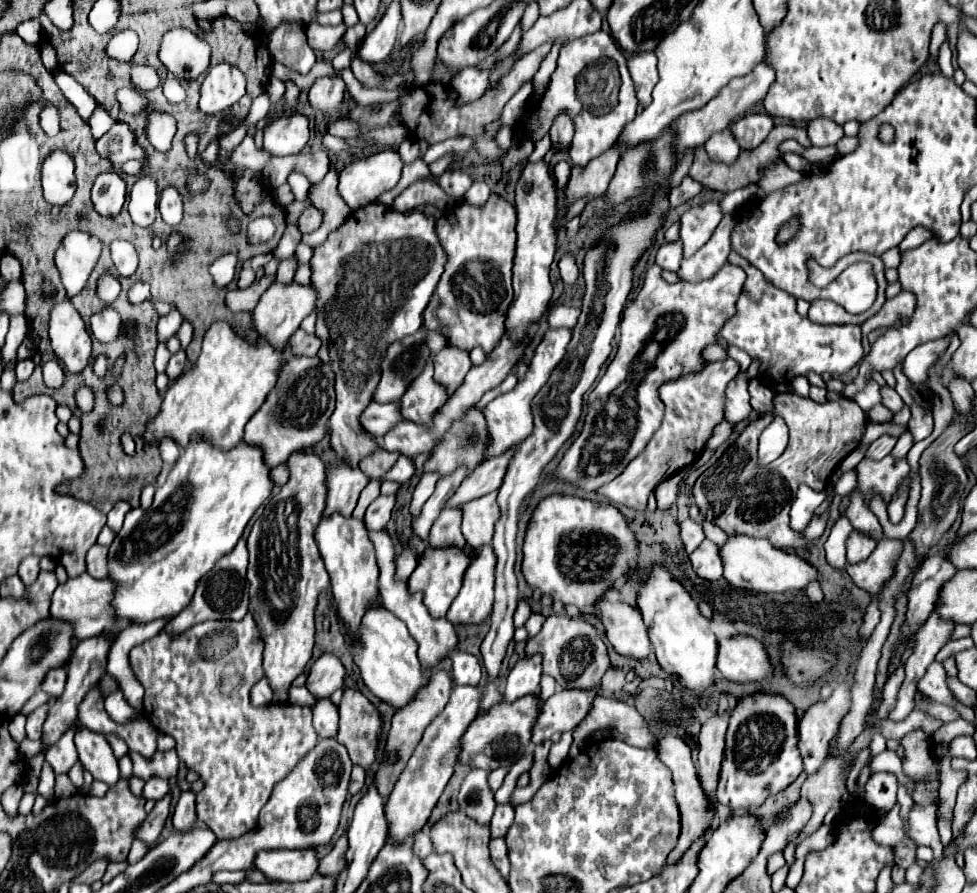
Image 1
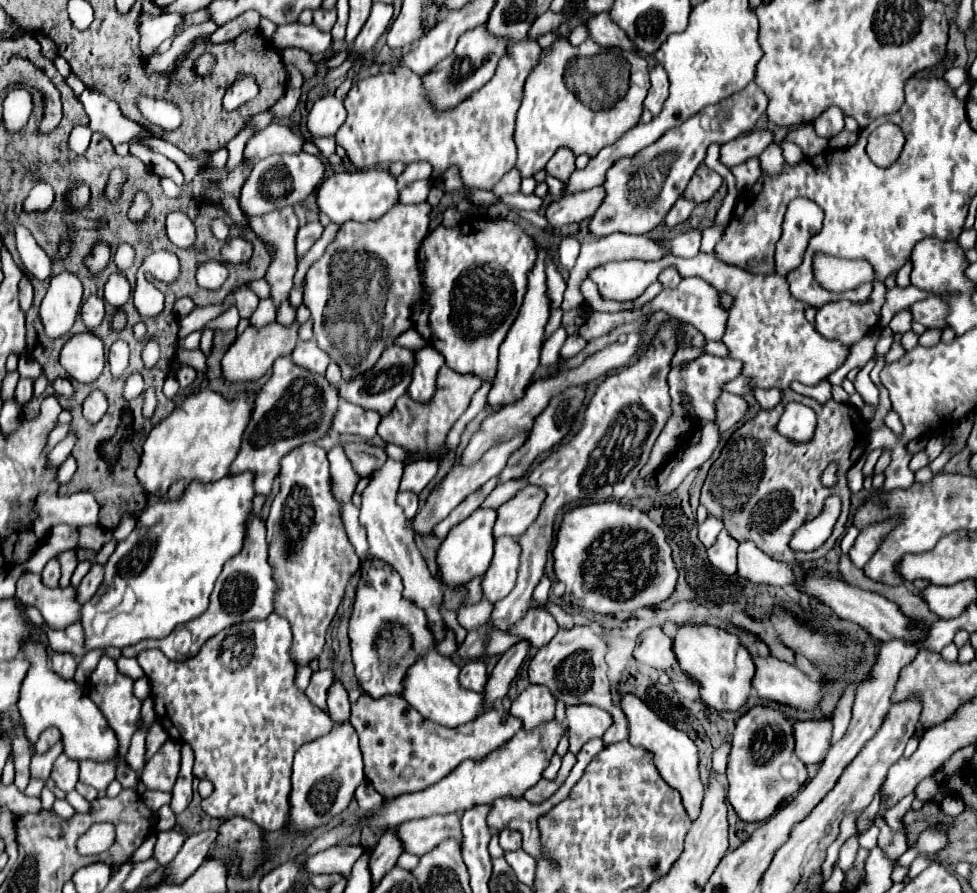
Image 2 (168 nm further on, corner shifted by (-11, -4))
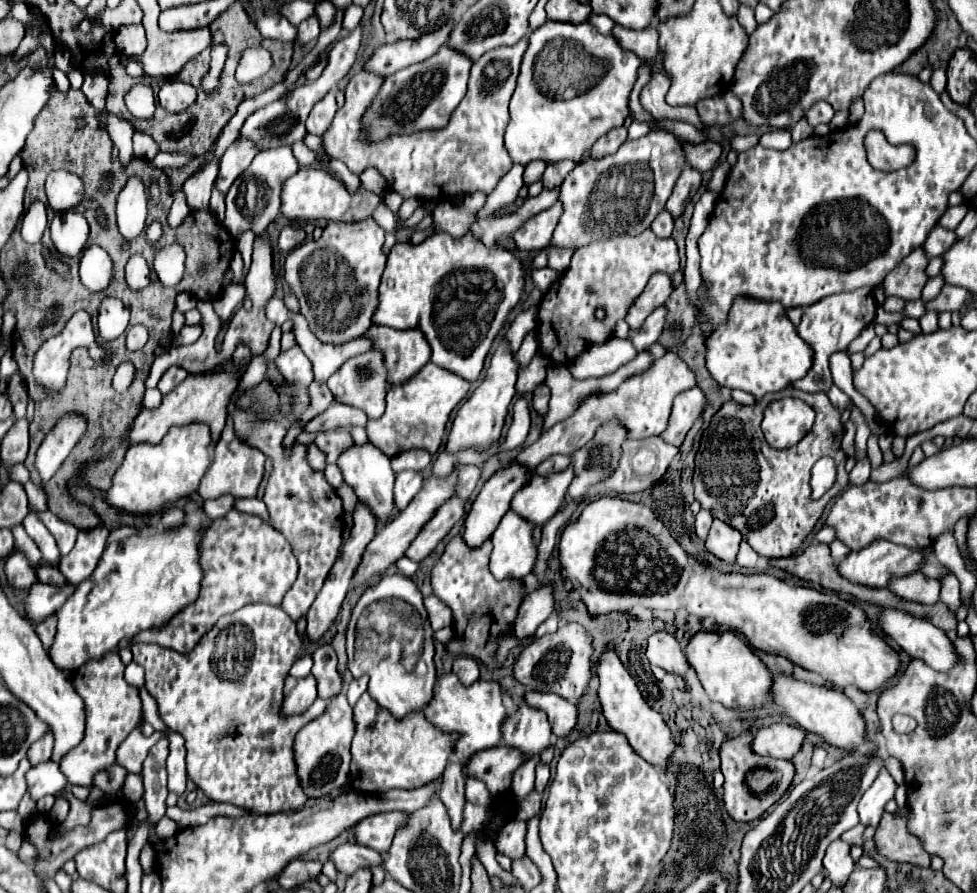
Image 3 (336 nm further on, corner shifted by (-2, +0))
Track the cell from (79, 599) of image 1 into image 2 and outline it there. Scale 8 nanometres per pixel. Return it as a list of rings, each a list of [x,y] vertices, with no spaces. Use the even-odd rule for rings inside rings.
[[[26,573],[16,583],[16,599],[22,605],[36,607],[46,625],[54,631],[80,621],[80,603],[76,603],[76,589],[48,589],[42,585],[40,575]]]

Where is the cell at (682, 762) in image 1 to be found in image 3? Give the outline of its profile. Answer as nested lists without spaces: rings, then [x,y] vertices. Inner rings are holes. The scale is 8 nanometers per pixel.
[[[611,645],[605,647],[605,651],[601,653],[601,657],[597,661],[597,677],[599,677],[599,701],[601,701],[601,709],[603,709],[605,719],[611,725],[611,729],[623,733],[627,737],[627,741],[631,743],[631,747],[645,761],[649,761],[651,765],[659,765],[661,769],[667,767],[669,757],[671,757],[671,753],[675,749],[671,731],[669,731],[667,723],[663,721],[663,717],[645,703],[645,699],[643,699],[637,683],[633,681],[633,677],[629,675],[629,671],[623,667],[617,651]]]

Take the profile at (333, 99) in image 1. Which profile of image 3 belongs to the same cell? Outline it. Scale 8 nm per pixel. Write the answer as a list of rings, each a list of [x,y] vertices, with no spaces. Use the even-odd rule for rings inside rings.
[[[329,91],[329,95],[325,95],[311,111],[311,115],[307,117],[307,131],[313,135],[323,135],[331,121],[333,115],[337,111],[337,103],[335,103],[335,91]]]

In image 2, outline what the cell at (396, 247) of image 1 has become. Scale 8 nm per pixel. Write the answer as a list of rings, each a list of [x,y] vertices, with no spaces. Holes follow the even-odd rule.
[[[396,203],[376,221],[348,221],[340,227],[326,253],[308,269],[304,303],[312,313],[314,337],[338,363],[344,379],[370,371],[398,335],[414,329],[412,307],[424,297],[418,251],[430,231],[428,215],[428,203]]]

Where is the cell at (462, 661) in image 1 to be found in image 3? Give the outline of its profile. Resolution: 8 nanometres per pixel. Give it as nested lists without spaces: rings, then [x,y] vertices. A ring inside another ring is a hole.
[[[457,657],[453,661],[453,673],[463,685],[471,685],[479,679],[479,663],[473,657]]]

